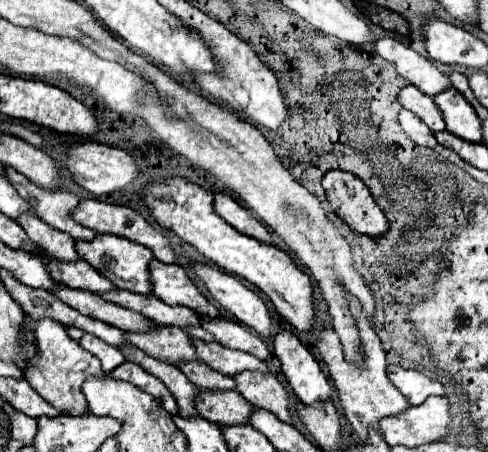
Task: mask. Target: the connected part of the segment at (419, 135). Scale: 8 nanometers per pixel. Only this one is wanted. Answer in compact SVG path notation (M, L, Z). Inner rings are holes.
M401 109L401 111L399 111L399 125L403 127L405 135L407 135L411 141L415 141L417 145L435 149L435 151L437 151L439 155L443 155L443 157L449 157L449 155L451 155L451 149L439 145L437 139L435 139L435 135L433 135L433 131L431 131L421 119L417 119L417 115L411 115L407 109Z

